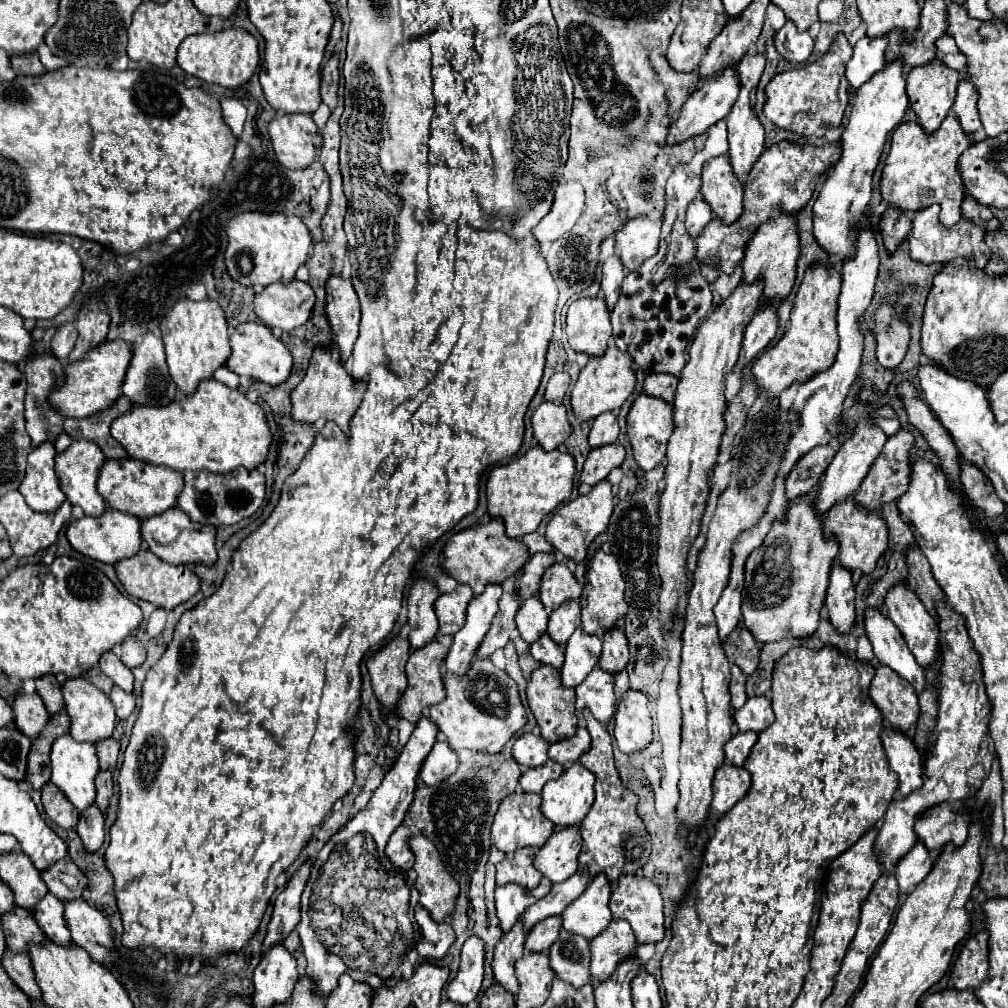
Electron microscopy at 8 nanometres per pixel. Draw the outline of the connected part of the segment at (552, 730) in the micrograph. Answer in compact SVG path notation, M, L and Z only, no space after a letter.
M539 665L529 683L527 683L527 703L531 713L537 719L537 725L541 729L541 735L553 743L553 741L561 741L567 737L573 737L577 731L577 709L575 709L575 691L569 691L565 687L561 687L561 675L557 669L549 667L549 665Z

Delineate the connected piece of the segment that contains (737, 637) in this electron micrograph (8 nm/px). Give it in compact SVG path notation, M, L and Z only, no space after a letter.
M739 623L739 627L723 641L723 649L725 649L725 655L727 659L733 663L745 673L745 675L751 675L757 665L759 665L759 647L757 643L753 641L753 635L745 629L743 623Z

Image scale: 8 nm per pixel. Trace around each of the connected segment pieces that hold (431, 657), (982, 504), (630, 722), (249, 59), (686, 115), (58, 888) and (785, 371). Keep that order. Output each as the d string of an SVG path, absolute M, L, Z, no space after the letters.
M431 641L409 655L409 663L405 667L409 687L397 701L397 717L407 719L415 725L423 717L423 711L427 707L437 705L441 703L441 699L445 699L439 667L445 661L447 651L449 649L441 643Z
M963 461L959 479L961 479L961 487L963 487L965 497L975 507L979 507L985 513L985 517L1005 515L1005 503L1001 503L1001 499L997 499L997 495L993 491L993 485L989 483L989 479L985 479L981 469Z
M629 689L621 697L615 713L613 735L621 753L637 753L651 743L651 711L645 693Z
M225 27L219 33L191 35L179 45L177 65L185 73L189 73L197 79L203 79L207 83L215 83L215 85L221 85L221 87L227 87L227 89L233 89L233 87L239 87L239 85L247 83L251 79L251 75L257 71L259 43L249 31L237 29L237 27Z
M727 67L725 71L721 71L721 75L717 75L715 79L709 79L709 83L705 83L701 89L693 91L687 101L683 103L679 117L671 123L669 127L669 135L667 135L667 143L669 145L679 145L691 137L703 135L711 125L715 125L719 119L725 119L727 113L731 111L731 105L735 103L739 95L739 79L733 67Z
M69 857L53 863L49 871L41 873L41 879L45 881L47 889L61 901L83 897L83 891L87 887L85 875L77 869L77 865Z
M831 265L809 267L803 283L797 289L793 309L791 309L791 325L785 335L769 347L763 355L759 355L751 367L753 381L767 399L779 399L781 391L791 387L793 383L805 383L813 375L827 371L835 361L835 353L839 347L837 335L837 295L841 291L841 273L837 273Z

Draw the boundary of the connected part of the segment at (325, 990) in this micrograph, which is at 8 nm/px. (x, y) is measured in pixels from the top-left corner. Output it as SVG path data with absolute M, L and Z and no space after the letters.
M313 873L313 877L309 879L309 883L303 891L303 897L307 897L307 899L303 899L303 903L307 901L307 907L303 905L303 919L299 921L297 931L299 931L303 951L307 957L307 975L311 975L317 981L319 991L323 993L323 997L327 997L337 987L339 975L349 973L351 977L355 977L357 969L349 969L343 963L343 959L337 959L335 953L325 951L325 947L321 947L321 939L317 939L317 935L313 935L313 927L309 923L309 899L311 899L317 877L319 877L319 873Z

